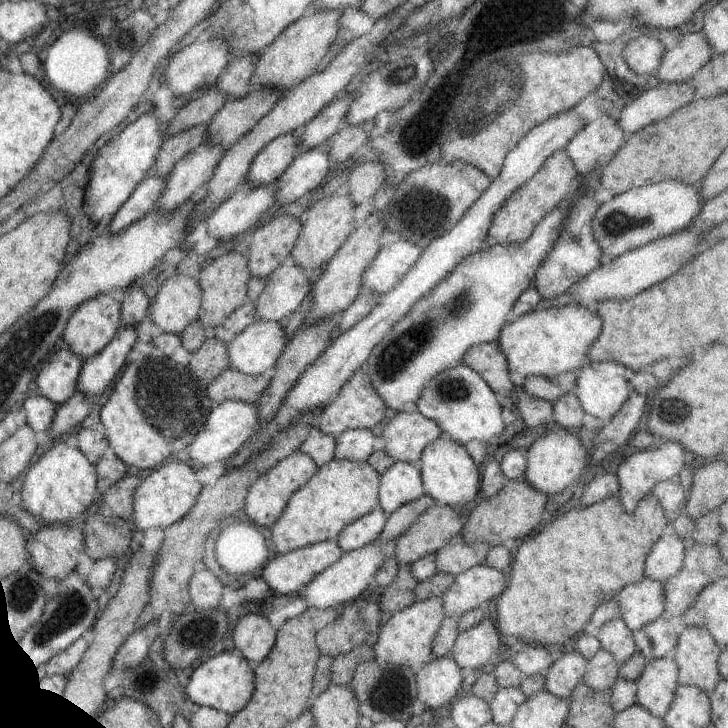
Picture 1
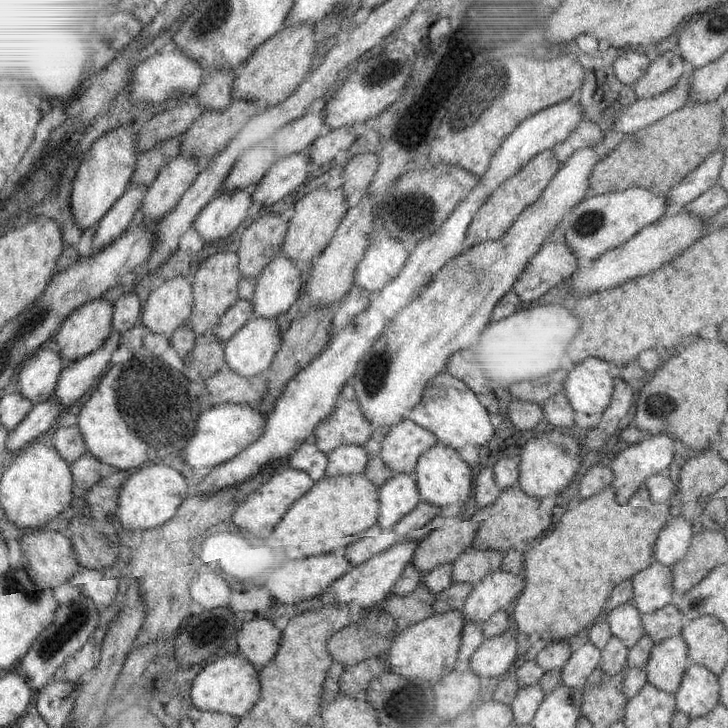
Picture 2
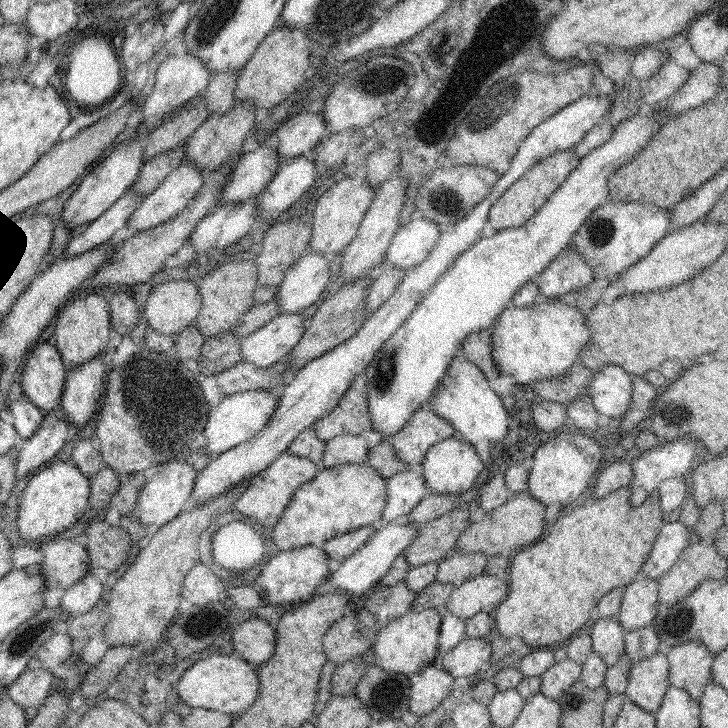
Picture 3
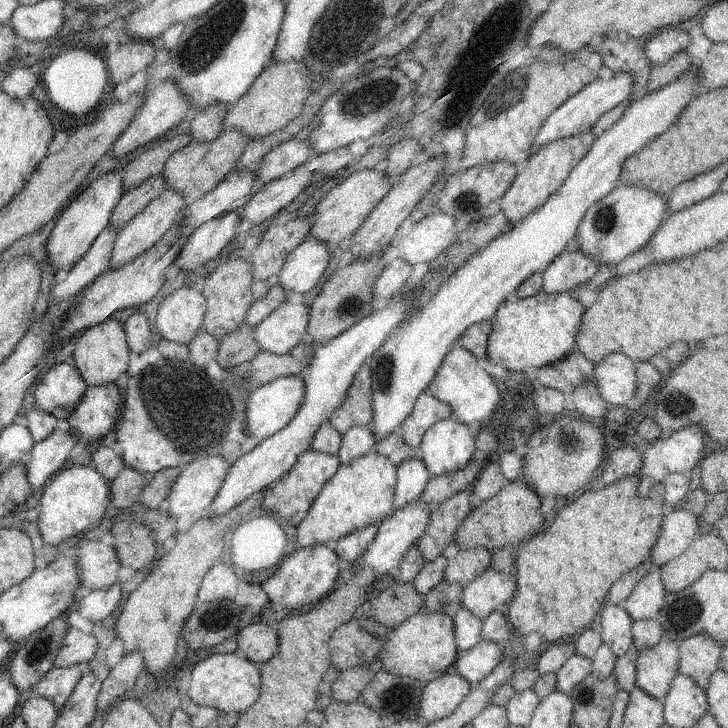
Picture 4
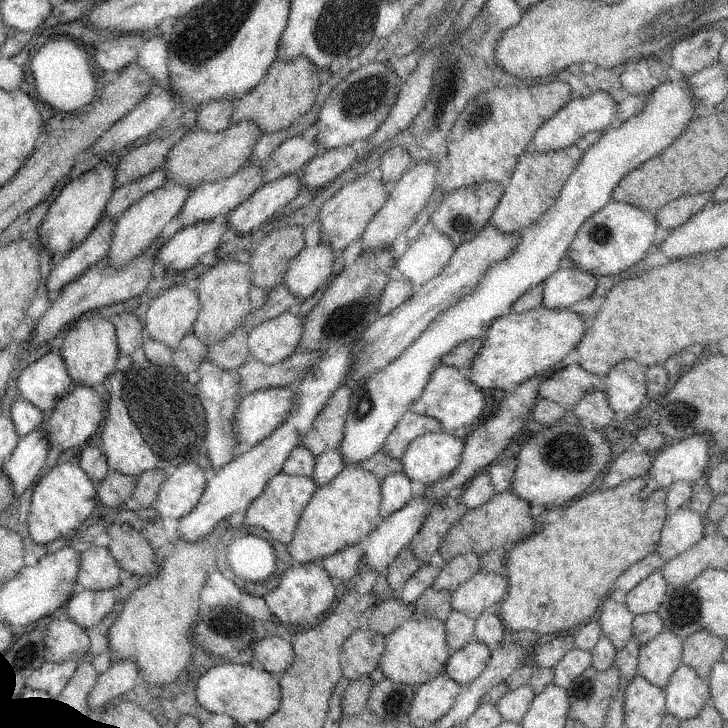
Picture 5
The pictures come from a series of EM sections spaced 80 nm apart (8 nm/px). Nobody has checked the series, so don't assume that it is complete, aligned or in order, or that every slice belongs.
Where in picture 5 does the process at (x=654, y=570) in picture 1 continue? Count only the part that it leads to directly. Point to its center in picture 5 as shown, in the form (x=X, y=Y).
(x=682, y=529)

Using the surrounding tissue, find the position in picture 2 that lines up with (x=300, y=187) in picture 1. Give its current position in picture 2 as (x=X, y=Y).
(x=289, y=185)

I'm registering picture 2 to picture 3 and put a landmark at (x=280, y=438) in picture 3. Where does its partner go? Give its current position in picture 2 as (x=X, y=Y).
(x=279, y=454)

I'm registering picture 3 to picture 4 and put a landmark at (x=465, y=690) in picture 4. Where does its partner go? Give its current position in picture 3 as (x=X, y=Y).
(x=447, y=688)

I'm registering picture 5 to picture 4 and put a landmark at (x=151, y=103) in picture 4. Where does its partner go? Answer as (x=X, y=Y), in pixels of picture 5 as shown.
(x=150, y=89)

